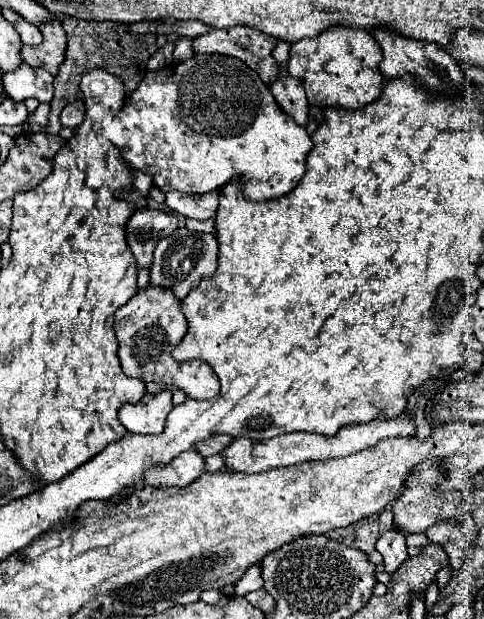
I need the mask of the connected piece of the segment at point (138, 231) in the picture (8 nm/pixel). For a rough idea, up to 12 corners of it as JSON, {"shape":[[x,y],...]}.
{"shape":[[137,209],[125,239],[147,269],[155,243],[177,229],[177,217],[165,211]]}

